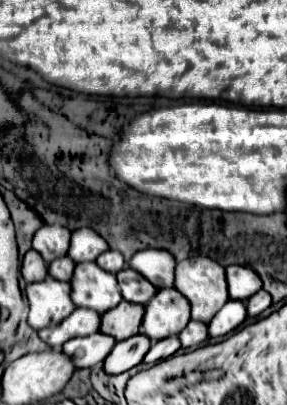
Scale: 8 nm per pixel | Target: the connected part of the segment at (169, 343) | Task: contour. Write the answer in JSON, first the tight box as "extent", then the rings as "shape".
{"extent":[145,335,181,363],"shape":[[[177,335],[167,337],[167,339],[161,339],[161,341],[157,341],[157,343],[151,345],[149,353],[145,355],[145,363],[157,363],[157,361],[163,361],[163,359],[171,357],[179,347],[181,347],[181,343],[179,343],[179,337],[177,337]]]}

